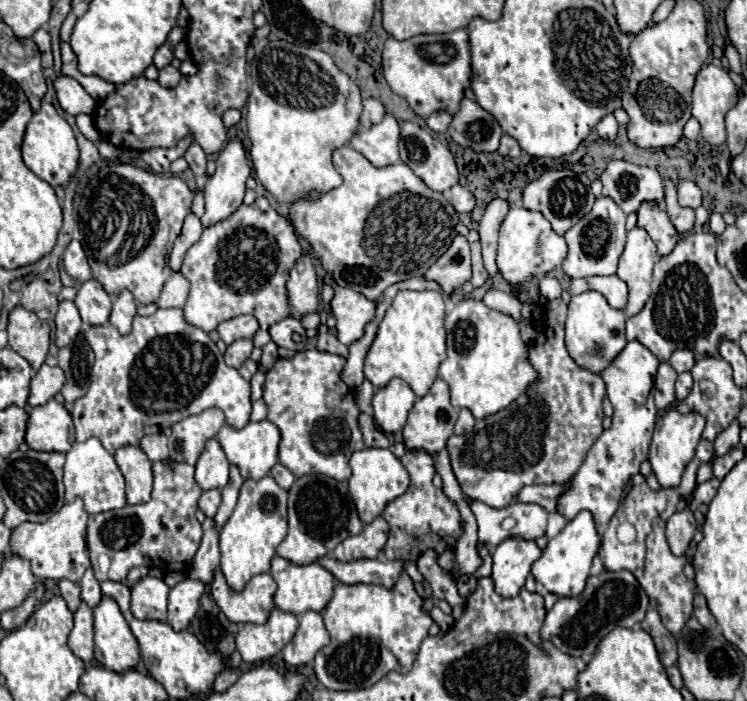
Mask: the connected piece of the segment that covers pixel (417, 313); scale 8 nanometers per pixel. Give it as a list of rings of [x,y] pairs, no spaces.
[[[398,291],[392,305],[388,307],[384,319],[378,325],[378,335],[366,355],[364,361],[364,375],[376,387],[382,389],[388,385],[390,379],[398,377],[406,381],[416,397],[424,397],[436,375],[438,365],[446,359],[446,329],[444,329],[444,297],[438,291]]]

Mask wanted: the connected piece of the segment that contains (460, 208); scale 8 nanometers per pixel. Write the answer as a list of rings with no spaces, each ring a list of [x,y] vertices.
[[[454,185],[448,195],[450,195],[452,207],[454,207],[458,213],[470,213],[470,211],[474,209],[474,195],[472,195],[466,187]]]

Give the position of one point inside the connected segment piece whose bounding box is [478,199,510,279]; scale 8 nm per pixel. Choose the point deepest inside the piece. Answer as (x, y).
(495, 212)

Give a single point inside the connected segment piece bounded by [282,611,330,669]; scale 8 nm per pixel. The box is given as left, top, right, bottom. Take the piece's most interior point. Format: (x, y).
(311, 636)

